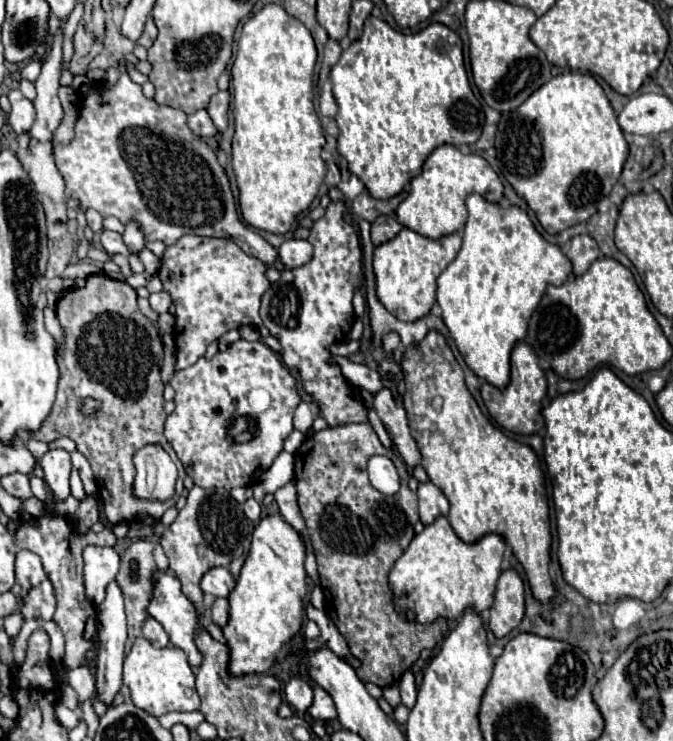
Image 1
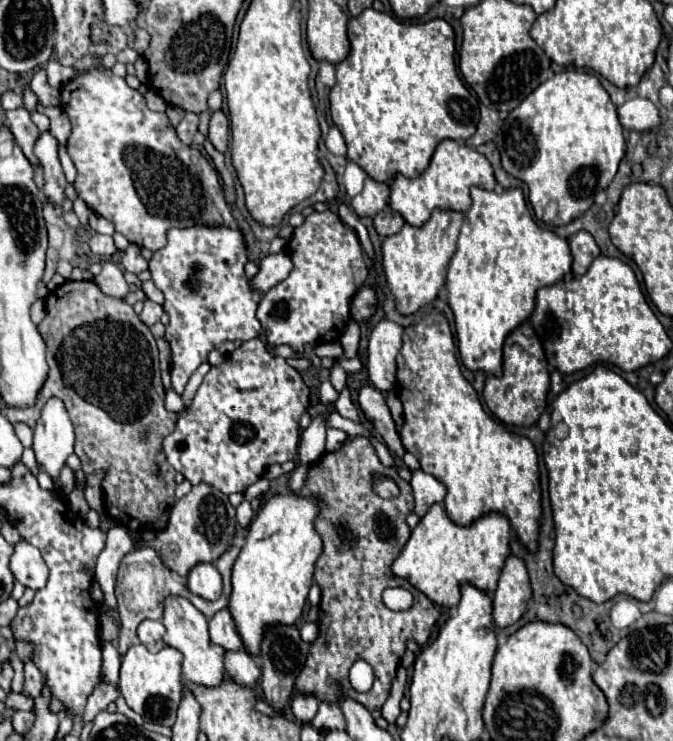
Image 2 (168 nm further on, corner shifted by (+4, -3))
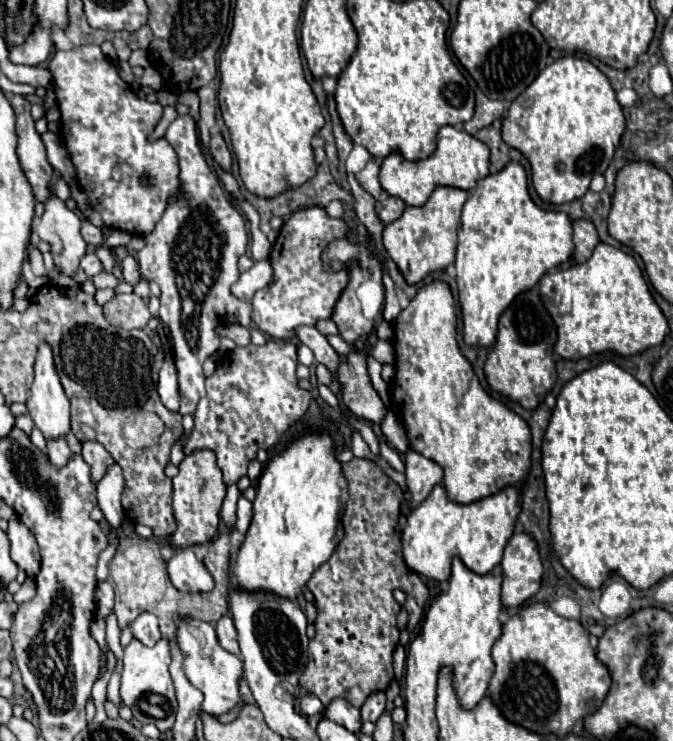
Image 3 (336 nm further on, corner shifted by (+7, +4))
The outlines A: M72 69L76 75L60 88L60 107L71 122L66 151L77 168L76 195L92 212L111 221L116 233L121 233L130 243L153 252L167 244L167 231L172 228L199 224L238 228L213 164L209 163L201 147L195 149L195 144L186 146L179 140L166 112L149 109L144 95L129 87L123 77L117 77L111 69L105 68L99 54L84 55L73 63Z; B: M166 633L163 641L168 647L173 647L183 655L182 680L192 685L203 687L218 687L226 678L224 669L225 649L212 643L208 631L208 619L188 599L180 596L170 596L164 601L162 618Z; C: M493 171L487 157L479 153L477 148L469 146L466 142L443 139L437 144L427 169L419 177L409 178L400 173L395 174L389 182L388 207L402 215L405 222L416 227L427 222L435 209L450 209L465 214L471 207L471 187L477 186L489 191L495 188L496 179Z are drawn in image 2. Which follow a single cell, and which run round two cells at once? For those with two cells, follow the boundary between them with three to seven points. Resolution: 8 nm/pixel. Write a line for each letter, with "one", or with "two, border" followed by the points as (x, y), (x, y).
A: one
B: one
C: one

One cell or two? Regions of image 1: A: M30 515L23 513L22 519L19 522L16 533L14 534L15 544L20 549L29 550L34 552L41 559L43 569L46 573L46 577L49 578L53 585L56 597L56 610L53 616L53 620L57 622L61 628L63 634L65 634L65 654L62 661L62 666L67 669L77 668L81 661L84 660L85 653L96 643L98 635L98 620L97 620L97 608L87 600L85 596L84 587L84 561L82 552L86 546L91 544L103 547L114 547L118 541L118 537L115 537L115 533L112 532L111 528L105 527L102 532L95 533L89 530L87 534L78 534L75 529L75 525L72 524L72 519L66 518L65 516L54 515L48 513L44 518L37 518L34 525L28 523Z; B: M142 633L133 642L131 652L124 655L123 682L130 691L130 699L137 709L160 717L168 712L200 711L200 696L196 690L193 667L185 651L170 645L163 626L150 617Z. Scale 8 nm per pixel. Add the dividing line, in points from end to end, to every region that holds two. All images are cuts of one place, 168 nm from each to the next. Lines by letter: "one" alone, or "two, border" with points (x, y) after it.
A: one
B: two, border (140, 635), (155, 647), (169, 645)

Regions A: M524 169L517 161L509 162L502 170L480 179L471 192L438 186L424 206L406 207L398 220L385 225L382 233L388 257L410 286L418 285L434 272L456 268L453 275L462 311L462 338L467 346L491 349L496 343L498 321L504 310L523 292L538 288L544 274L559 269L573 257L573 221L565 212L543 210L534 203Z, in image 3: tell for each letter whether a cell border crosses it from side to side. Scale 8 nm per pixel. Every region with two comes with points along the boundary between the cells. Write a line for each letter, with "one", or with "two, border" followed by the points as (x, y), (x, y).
A: two, border (470, 192), (461, 207), (460, 220), (456, 229), (456, 248), (452, 267)

